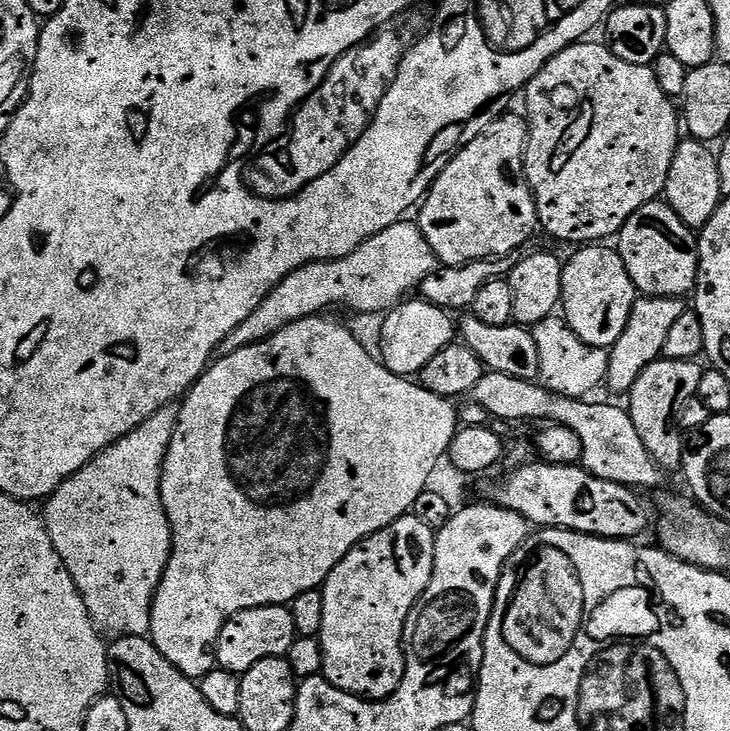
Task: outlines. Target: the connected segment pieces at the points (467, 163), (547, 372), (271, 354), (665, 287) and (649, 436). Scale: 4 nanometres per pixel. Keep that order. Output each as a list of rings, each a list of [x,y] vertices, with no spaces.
[[[505,111],[496,117],[474,142],[463,145],[452,161],[438,174],[429,188],[427,196],[419,205],[418,223],[430,250],[434,250],[437,261],[443,267],[462,266],[475,260],[490,260],[519,253],[519,248],[538,232],[536,199],[524,173],[524,155],[528,149],[528,129],[523,115]]]
[[[563,315],[547,316],[542,322],[531,325],[530,331],[538,346],[538,358],[541,359],[539,383],[544,387],[571,400],[583,400],[607,381],[609,349],[582,342]]]
[[[327,315],[311,316],[310,318],[302,318],[298,322],[294,322],[290,326],[286,326],[282,330],[278,330],[278,334],[274,334],[269,340],[258,342],[254,346],[246,346],[242,350],[238,350],[229,356],[220,356],[209,367],[207,372],[203,372],[197,380],[196,385],[191,388],[188,395],[183,397],[180,404],[180,421],[178,422],[178,430],[174,430],[174,442],[170,442],[170,450],[164,459],[164,469],[162,470],[162,506],[168,515],[168,521],[172,527],[172,553],[170,554],[170,562],[166,566],[166,570],[162,574],[162,582],[158,586],[158,590],[154,594],[154,602],[152,603],[152,617],[150,618],[150,639],[152,645],[168,659],[183,676],[188,676],[194,681],[199,681],[217,667],[216,663],[216,643],[218,642],[218,634],[222,634],[222,626],[234,614],[238,614],[242,610],[250,610],[254,606],[270,606],[271,604],[291,605],[294,598],[298,598],[298,594],[306,594],[307,592],[315,592],[323,585],[326,577],[330,574],[330,570],[334,570],[334,566],[338,566],[338,562],[342,562],[342,558],[346,558],[346,554],[350,554],[350,550],[354,546],[358,546],[358,542],[362,542],[370,534],[374,534],[378,530],[382,530],[386,526],[390,526],[398,518],[409,515],[414,506],[414,502],[418,502],[418,494],[422,494],[429,487],[428,479],[436,472],[436,467],[448,455],[448,448],[452,445],[452,440],[456,437],[458,431],[458,408],[451,399],[434,394],[430,390],[426,390],[423,384],[412,378],[394,375],[375,355],[371,356],[366,349],[360,345],[360,340],[347,328],[344,324],[339,324],[336,320],[327,320]]]
[[[657,198],[650,201],[646,206],[642,206],[638,210],[634,210],[634,214],[630,214],[628,221],[626,221],[626,223],[624,223],[624,225],[620,228],[618,233],[618,241],[619,240],[620,244],[618,243],[618,251],[620,253],[620,257],[626,266],[626,270],[630,274],[632,285],[635,286],[636,291],[640,296],[678,296],[684,298],[687,297],[687,292],[689,295],[689,293],[695,289],[696,275],[700,269],[700,246],[698,243],[697,233],[693,231],[693,229],[688,228],[686,226],[686,222],[682,222],[682,218],[678,218],[678,214],[674,214],[674,210],[663,199]]]
[[[663,358],[655,360],[653,364],[646,366],[646,370],[642,370],[642,374],[638,374],[638,382],[634,382],[631,392],[626,396],[626,400],[628,400],[626,407],[634,422],[634,430],[638,430],[638,438],[642,438],[646,450],[650,450],[656,463],[665,470],[679,469],[684,463],[686,436],[678,422],[678,410],[682,406],[682,402],[686,402],[686,398],[696,395],[698,382],[705,371],[701,365],[698,365],[696,360],[666,360]]]

